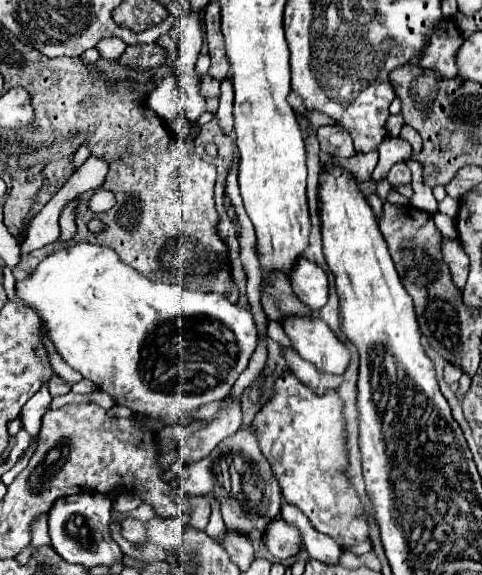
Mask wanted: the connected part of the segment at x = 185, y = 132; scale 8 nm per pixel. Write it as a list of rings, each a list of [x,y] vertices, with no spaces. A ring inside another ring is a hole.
[[[177,116],[177,120],[173,120],[169,124],[169,128],[171,128],[173,136],[179,138],[179,140],[185,140],[189,136],[189,122],[187,122],[185,116]]]

